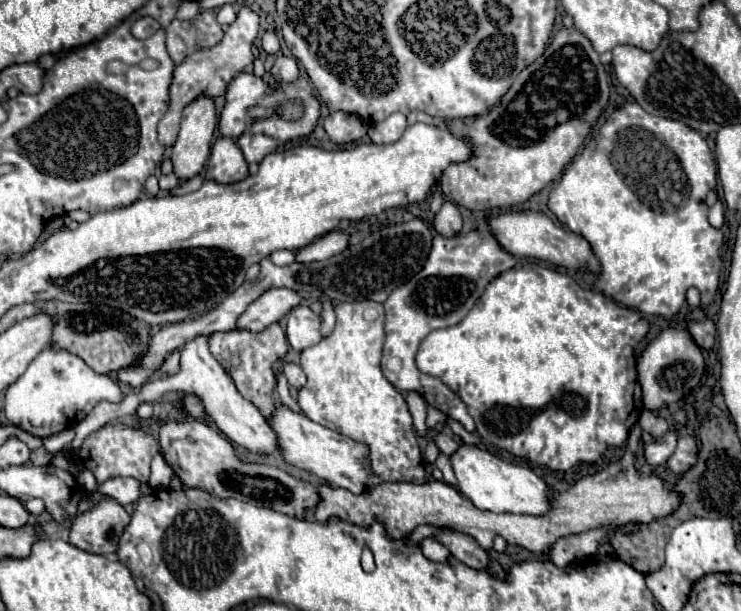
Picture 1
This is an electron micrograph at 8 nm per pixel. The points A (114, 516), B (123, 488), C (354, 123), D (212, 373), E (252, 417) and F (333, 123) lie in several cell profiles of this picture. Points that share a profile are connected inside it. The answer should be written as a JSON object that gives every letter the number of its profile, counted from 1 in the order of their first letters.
{"A":1,"B":2,"C":3,"D":4,"E":4,"F":3}

